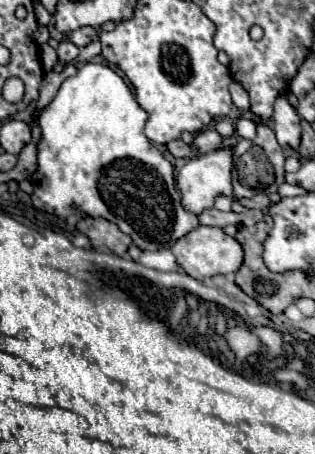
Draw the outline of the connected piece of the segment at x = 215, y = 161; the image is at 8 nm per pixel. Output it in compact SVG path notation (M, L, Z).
M218 147L206 155L200 155L198 159L186 161L186 165L180 169L176 177L184 207L198 215L202 209L210 209L218 195L232 195L232 167L234 167L232 147Z

